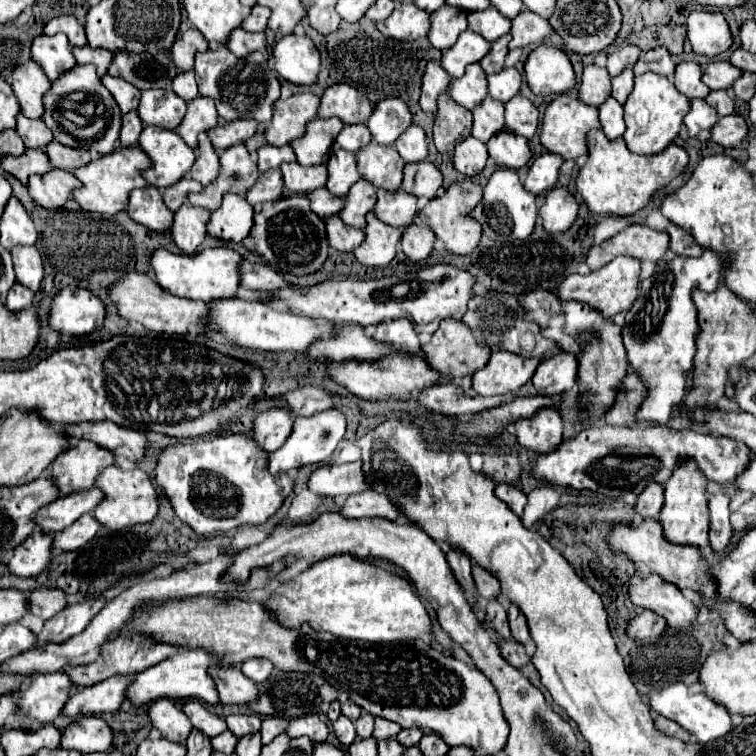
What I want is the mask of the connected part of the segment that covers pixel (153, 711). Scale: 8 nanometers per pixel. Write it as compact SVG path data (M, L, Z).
M166 698L156 700L148 708L148 716L152 720L152 726L160 730L162 738L172 740L172 736L168 736L168 734L174 734L174 742L178 742L178 744L184 744L190 730L192 730L192 724L182 714L182 710L178 710L176 704L172 700L166 700Z

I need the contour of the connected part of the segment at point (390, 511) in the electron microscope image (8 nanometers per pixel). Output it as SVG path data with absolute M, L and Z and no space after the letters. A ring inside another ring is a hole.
M366 490L362 494L354 494L348 496L346 504L342 506L342 514L346 518L374 518L374 516L382 516L386 520L404 520L402 512L398 512L398 508L394 508L394 504L390 504L390 500L386 500L386 496L374 492L374 490Z

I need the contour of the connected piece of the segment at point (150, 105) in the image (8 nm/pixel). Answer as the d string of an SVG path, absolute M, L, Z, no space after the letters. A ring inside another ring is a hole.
M146 90L140 96L138 116L146 126L174 130L186 112L186 102L172 90Z

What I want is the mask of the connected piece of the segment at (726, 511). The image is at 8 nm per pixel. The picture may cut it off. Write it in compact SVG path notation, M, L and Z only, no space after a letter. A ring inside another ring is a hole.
M710 496L710 546L714 552L724 552L732 542L732 524L730 524L730 498L728 496Z

